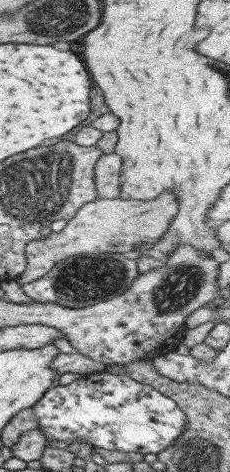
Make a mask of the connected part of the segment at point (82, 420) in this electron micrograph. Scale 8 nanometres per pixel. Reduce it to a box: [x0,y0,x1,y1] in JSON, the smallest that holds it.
[32,372,185,454]

